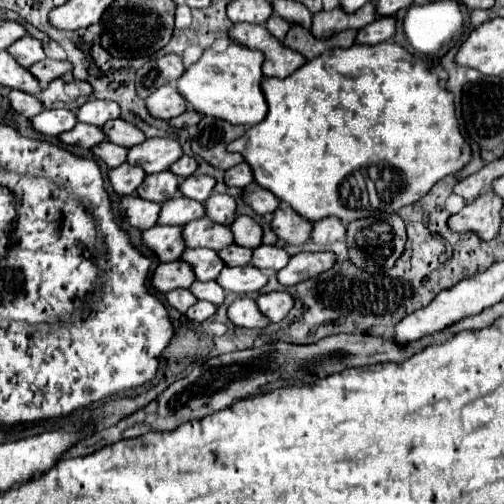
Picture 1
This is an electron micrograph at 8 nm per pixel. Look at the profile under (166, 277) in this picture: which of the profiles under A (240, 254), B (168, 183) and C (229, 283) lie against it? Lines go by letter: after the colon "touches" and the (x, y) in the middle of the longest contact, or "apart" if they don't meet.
A: apart
B: apart
C: apart

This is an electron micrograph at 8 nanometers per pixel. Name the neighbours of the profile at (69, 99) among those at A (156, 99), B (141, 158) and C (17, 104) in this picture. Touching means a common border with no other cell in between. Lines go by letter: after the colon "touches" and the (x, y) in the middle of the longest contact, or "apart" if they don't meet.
A: apart
B: apart
C: touches (41, 103)

